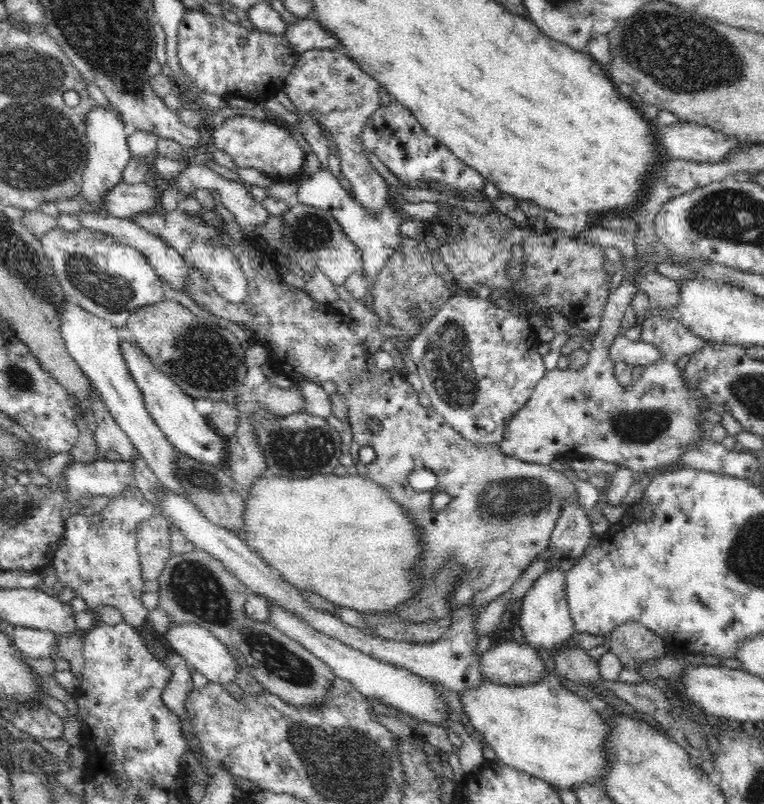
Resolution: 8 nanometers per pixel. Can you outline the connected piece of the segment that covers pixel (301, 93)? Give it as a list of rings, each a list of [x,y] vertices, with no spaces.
[[[340,47],[299,53],[296,66],[283,82],[283,91],[299,113],[310,114],[332,134],[339,151],[341,172],[352,184],[355,201],[372,215],[382,212],[387,204],[388,190],[392,188],[370,165],[361,139],[366,121],[382,106],[378,90],[379,82],[364,73]]]

